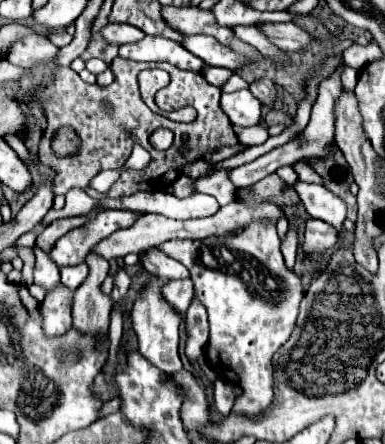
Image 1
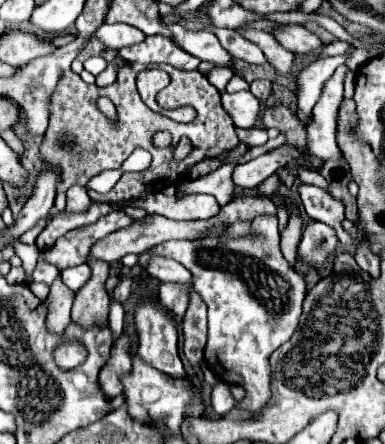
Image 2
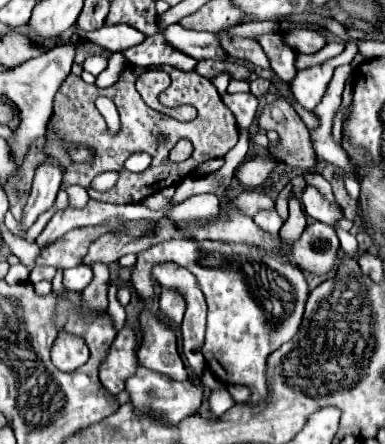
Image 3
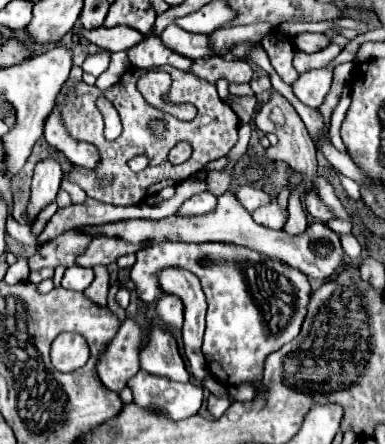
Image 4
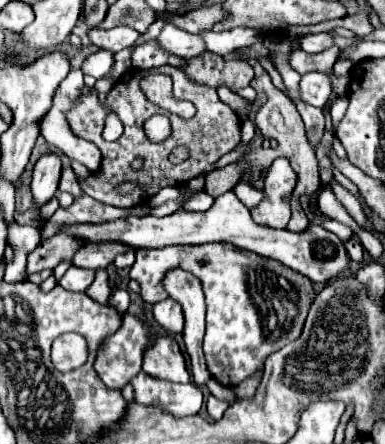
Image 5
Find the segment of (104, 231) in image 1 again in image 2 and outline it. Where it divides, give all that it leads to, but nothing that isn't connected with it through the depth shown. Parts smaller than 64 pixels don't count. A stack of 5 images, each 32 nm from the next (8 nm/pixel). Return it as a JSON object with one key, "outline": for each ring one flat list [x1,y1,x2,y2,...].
{"outline":[[114,210,106,216,102,216,94,224,70,230,66,236,58,238,56,244,44,252,44,256,48,262,58,266,60,270,84,264,94,242,98,242,100,238,104,238,104,236,108,236,120,228,128,228,132,222,134,220,126,212]]}

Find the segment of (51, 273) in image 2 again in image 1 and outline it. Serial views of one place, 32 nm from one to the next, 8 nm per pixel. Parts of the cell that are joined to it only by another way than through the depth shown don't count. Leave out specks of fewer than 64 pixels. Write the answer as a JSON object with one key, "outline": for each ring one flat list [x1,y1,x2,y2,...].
{"outline":[[38,246,32,248,32,250,34,250,34,258,36,258,36,264,34,264,34,284,38,284,46,292,50,292,50,290,54,290,60,284,58,282,58,266]]}

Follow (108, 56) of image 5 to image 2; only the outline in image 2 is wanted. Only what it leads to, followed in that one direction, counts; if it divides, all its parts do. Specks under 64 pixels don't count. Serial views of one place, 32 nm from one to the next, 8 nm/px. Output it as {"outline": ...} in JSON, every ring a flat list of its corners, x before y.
{"outline":[[96,56,96,58,88,58,88,60,84,62,84,68,86,68,88,72,92,72,94,76,96,76,96,74,100,74,106,66,108,66,108,64,106,64,106,60,104,60,104,58,100,58,100,56]]}

